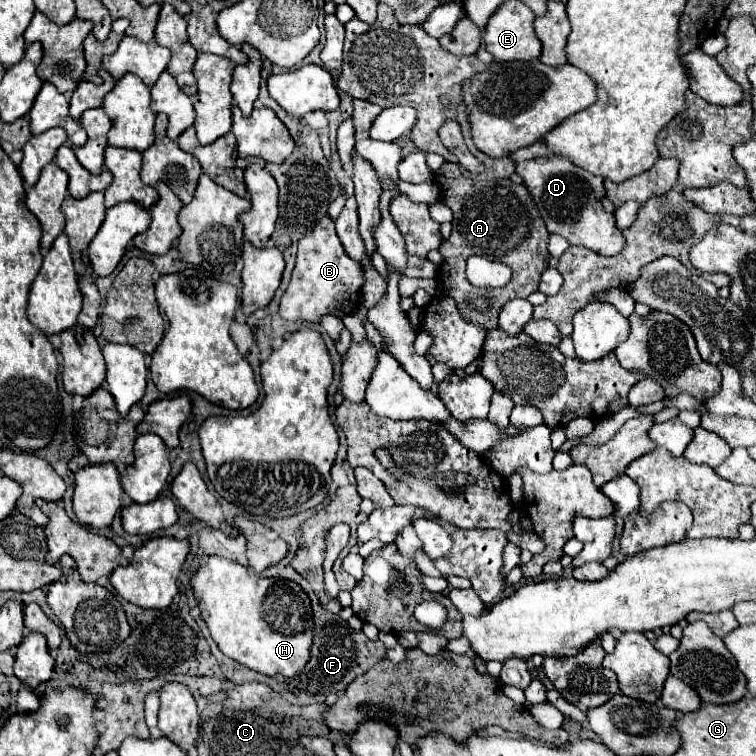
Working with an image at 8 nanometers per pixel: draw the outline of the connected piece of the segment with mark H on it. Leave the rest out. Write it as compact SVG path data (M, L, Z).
M210 556L206 564L202 564L192 576L192 584L194 596L198 598L198 604L202 608L202 618L208 624L214 642L226 656L266 676L282 674L284 678L294 678L304 670L314 646L314 614L308 594L296 582L258 578L256 574L250 574L248 566L242 566L236 560Z

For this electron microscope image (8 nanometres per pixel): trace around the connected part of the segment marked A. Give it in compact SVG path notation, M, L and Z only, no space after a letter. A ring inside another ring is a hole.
M446 162L434 174L434 178L442 190L442 200L450 206L450 210L454 214L452 236L448 240L444 240L442 246L438 248L444 258L444 262L438 268L438 282L442 284L444 292L456 300L456 306L462 308L462 312L464 312L462 318L466 322L474 322L474 324L484 326L486 330L492 330L498 326L500 308L508 300L528 298L532 292L538 290L540 272L546 268L546 256L548 256L546 246L548 246L550 234L548 234L544 220L542 220L542 216L540 216L528 188L524 184L514 184L512 180L488 180L488 182L472 180L472 178L462 176L460 166L452 164L452 162ZM516 208L518 208L518 212L516 212ZM472 254L508 264L512 268L512 280L506 286L498 289L485 290L472 286L462 272L454 270L454 268L464 266L466 258ZM456 262L460 262L460 264L456 266ZM468 294L490 298L492 308L484 314L470 314L470 308L466 306Z

